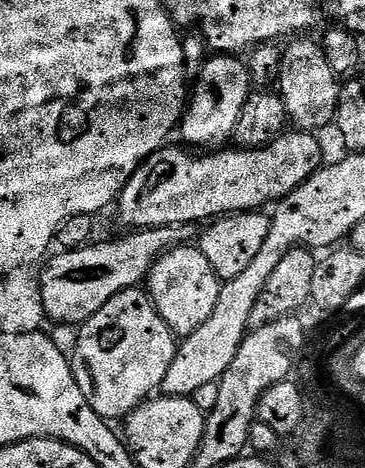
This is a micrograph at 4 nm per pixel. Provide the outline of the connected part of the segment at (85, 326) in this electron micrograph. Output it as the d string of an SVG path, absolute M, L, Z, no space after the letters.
M139 287L109 299L97 315L83 322L78 333L75 354L72 352L69 357L71 369L89 407L108 423L122 422L144 404L162 386L169 363L175 358L175 334L161 319L150 292Z

